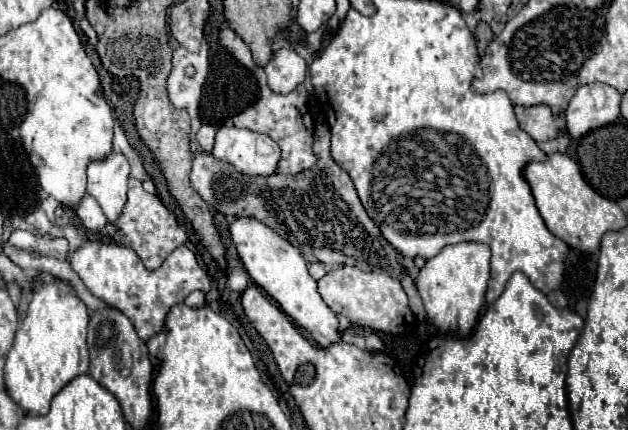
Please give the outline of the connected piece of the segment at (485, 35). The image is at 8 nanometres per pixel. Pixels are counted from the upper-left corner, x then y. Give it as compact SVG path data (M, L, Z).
M479 22L479 26L475 28L475 38L477 38L479 54L483 56L483 52L485 52L485 48L487 48L487 44L489 44L489 42L491 42L491 38L493 38L493 32L491 32L491 28L489 28L485 22Z

